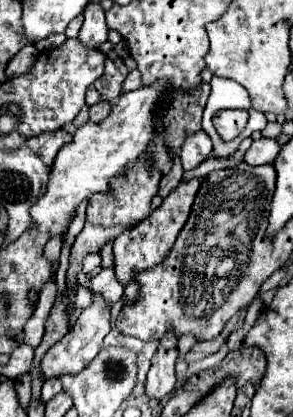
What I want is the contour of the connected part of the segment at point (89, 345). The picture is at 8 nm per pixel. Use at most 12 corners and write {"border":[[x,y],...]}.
{"border":[[94,294],[72,330],[42,358],[46,378],[84,370],[110,332],[110,304]]}

